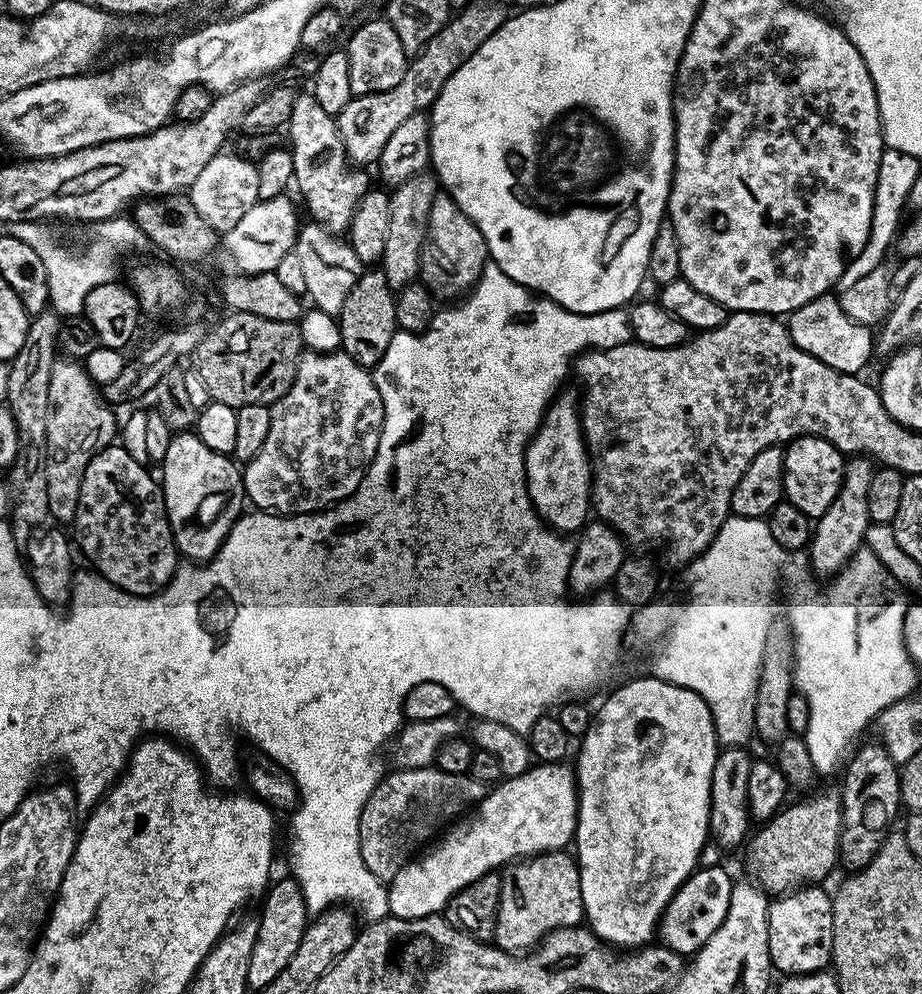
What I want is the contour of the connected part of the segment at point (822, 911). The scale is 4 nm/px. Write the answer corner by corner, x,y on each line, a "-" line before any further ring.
805,886
803,888
796,888
792,892
786,892
777,895
775,899
769,903
768,906
768,953
772,959
772,968
775,971
784,973
785,977
790,976
805,976
811,972
822,972
825,971
831,965
832,962
832,943
834,942
834,922
832,921
832,896
829,893
823,892
823,887
820,886

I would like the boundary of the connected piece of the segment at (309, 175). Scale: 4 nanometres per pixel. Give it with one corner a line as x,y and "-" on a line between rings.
300,94
297,95
292,107
292,113
286,125
287,132
289,140
287,143
290,145
294,162
294,184
295,187
300,187
300,192
304,195
304,204
312,215
309,217
315,223
321,224
327,232
347,233
350,222
354,218
354,210
358,210
358,202
362,202
362,198
369,192
370,184
368,184
367,174
364,173
367,171
350,163
348,152
340,140
340,127
336,125
336,116
322,110
322,106
318,106
318,102
310,94
304,94
304,96

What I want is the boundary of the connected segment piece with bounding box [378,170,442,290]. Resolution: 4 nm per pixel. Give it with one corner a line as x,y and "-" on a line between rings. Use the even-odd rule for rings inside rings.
428,170
414,174
414,178
406,178
402,186
391,189
386,246
382,249
378,268
386,274
386,282
393,290
417,283
420,275
422,242
426,238
430,222
430,209
434,206
434,198
441,195
441,192
440,181

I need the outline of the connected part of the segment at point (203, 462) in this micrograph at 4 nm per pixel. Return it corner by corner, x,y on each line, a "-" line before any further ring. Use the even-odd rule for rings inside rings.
189,430
173,435
162,468
164,505
177,553
188,562
212,560
224,545
236,519
245,511
244,478
237,461
231,455
210,450
195,431

